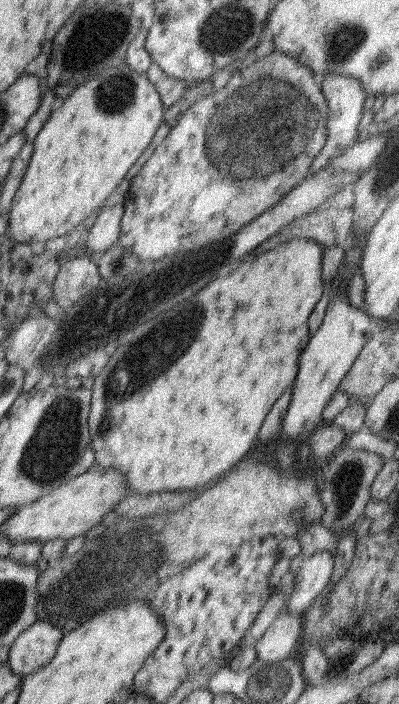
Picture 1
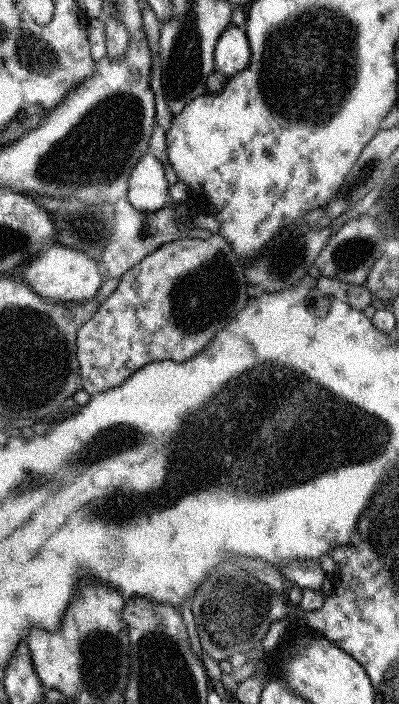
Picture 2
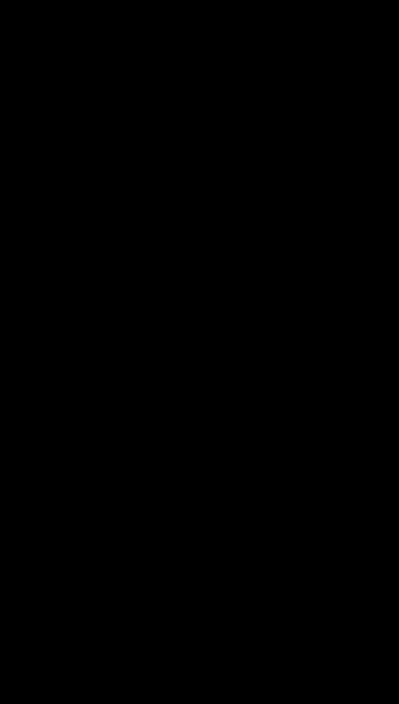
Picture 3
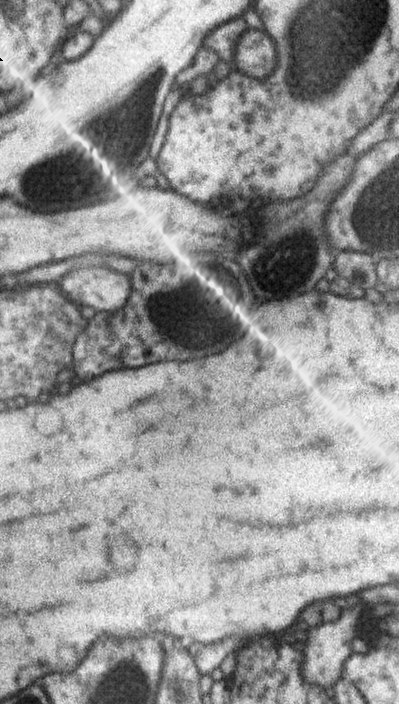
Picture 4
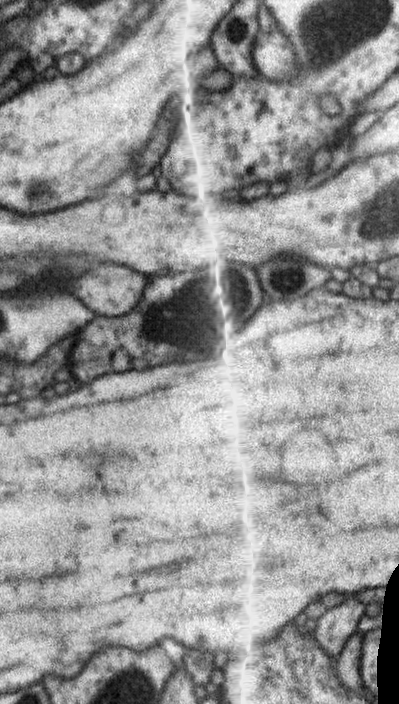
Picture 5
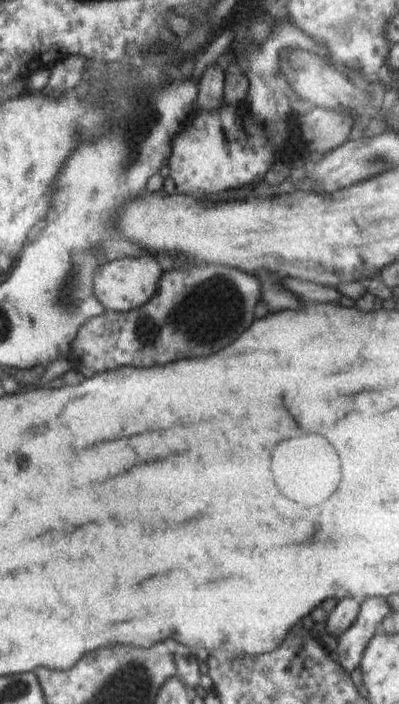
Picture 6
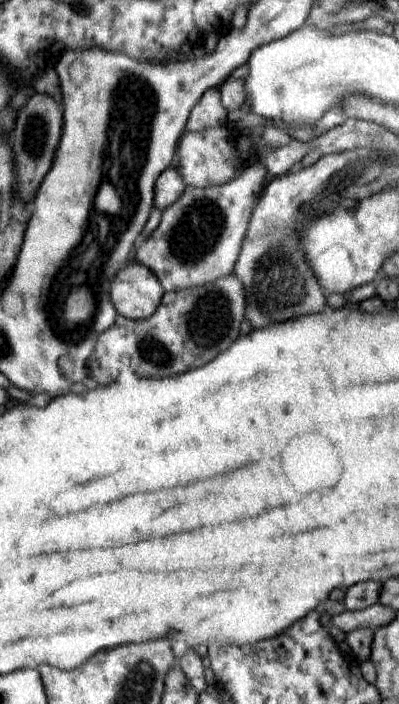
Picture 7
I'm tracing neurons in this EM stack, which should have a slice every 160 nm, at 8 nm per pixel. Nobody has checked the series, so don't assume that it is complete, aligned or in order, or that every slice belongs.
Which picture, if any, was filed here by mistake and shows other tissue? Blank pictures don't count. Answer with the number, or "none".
1

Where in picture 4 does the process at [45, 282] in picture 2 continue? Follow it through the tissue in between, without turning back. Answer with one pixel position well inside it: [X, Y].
[103, 290]

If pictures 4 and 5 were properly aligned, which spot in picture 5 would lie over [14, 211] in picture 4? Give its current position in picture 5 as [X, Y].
[11, 213]

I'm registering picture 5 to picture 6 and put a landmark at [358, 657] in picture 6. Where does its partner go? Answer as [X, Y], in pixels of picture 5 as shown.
[364, 649]

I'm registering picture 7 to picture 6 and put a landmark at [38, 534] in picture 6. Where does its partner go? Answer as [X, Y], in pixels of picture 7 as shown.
[42, 537]

